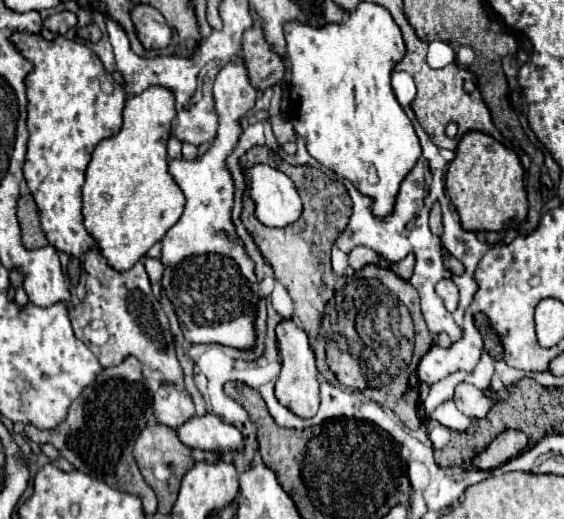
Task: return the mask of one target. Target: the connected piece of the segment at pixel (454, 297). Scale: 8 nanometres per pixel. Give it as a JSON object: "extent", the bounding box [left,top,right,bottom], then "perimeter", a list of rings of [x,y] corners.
{"extent":[436,278,458,312],"perimeter":[[[444,278],[436,284],[436,294],[442,298],[448,312],[454,312],[458,306],[458,288],[450,278]]]}

